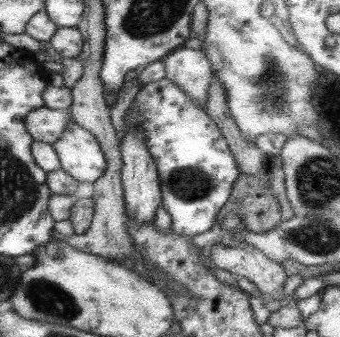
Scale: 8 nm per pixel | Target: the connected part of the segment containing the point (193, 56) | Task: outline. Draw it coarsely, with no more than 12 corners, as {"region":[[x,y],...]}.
{"region":[[183,46],[163,62],[167,80],[205,110],[213,72]]}

